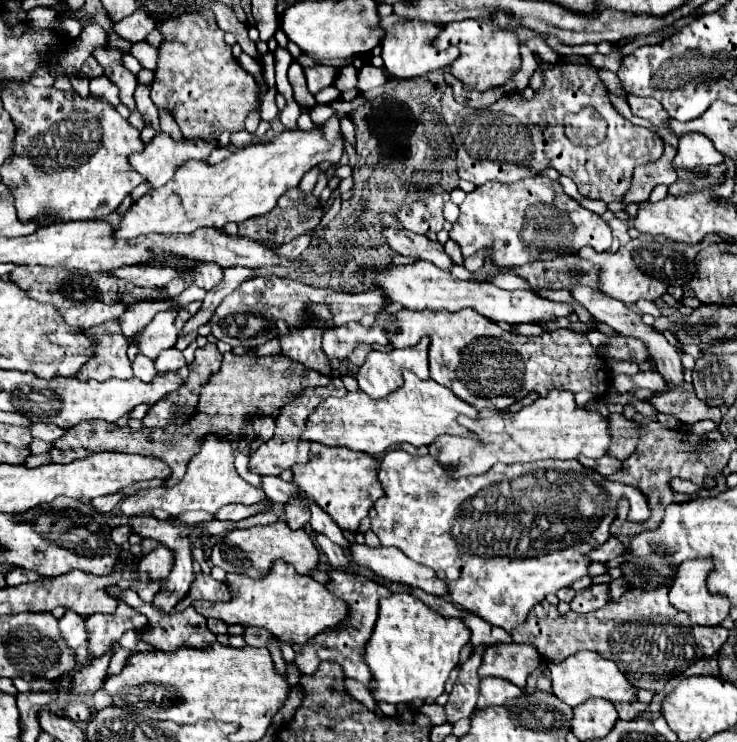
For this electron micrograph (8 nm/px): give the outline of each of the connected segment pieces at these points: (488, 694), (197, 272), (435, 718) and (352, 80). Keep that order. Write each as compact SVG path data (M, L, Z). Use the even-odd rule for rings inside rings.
M482 678L480 680L480 698L478 698L478 708L486 708L486 706L500 706L510 698L520 696L522 690L504 680L504 678Z
M198 264L196 268L190 270L192 272L192 280L196 286L200 286L202 290L210 291L222 280L222 268L216 264Z
M424 704L420 710L422 710L424 714L428 714L433 726L441 725L447 721L444 706L438 706L438 704Z
M346 64L346 66L338 66L340 68L340 76L336 76L336 88L340 90L340 92L344 92L344 90L352 90L352 88L356 88L356 82L358 82L358 72L356 72L356 68L354 66L350 66L350 64Z

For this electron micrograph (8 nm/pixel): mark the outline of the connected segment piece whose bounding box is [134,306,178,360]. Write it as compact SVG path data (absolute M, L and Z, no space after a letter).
M172 306L166 312L158 312L154 320L146 326L146 330L134 338L134 344L138 346L140 354L156 360L158 354L166 348L172 348L178 340L178 330L174 326L178 314L178 306Z

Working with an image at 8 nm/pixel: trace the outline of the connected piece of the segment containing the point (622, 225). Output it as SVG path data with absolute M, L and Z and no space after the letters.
M613 218L608 221L608 225L612 230L613 236L620 241L620 244L622 246L628 243L628 241L630 241L630 237L628 235L629 227L627 221L618 218Z

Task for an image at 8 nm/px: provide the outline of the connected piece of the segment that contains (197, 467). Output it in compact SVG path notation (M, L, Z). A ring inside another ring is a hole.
M218 432L218 436L206 436L202 450L192 462L188 464L188 472L176 486L158 486L140 490L138 494L130 496L126 506L126 516L136 516L144 512L152 512L156 508L162 508L170 516L178 516L188 510L204 510L208 514L218 512L224 504L258 504L264 502L266 494L262 488L254 488L246 480L242 480L234 468L234 450L230 440L226 438L226 432Z

